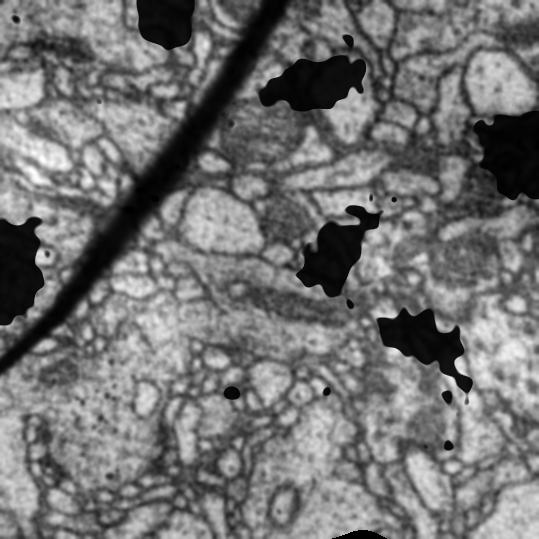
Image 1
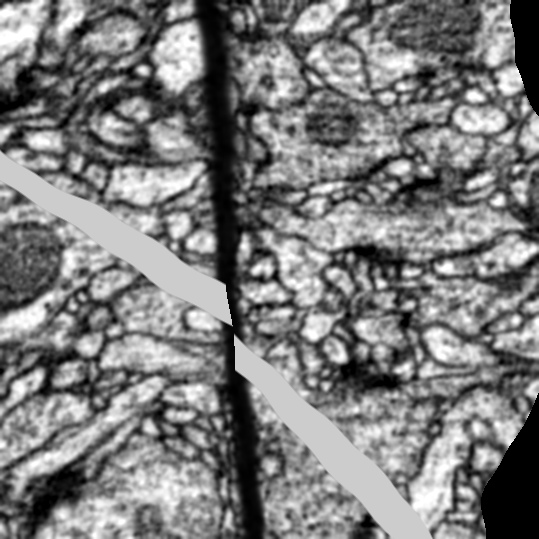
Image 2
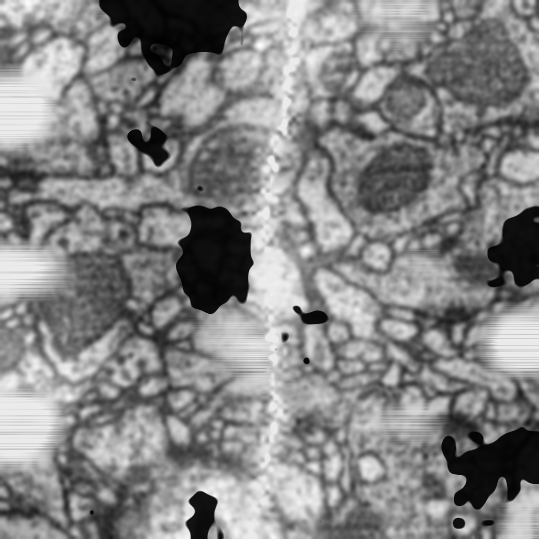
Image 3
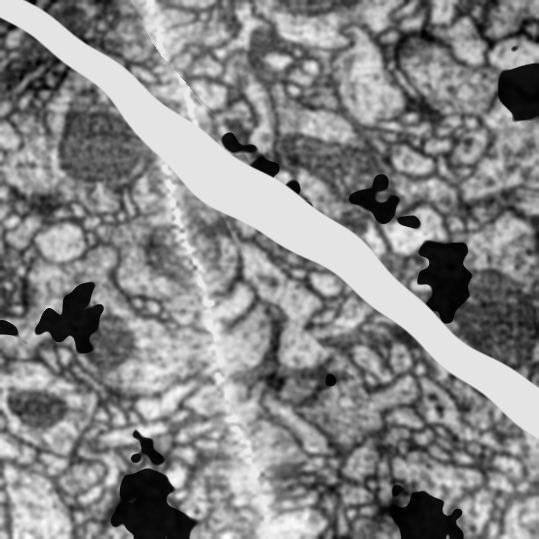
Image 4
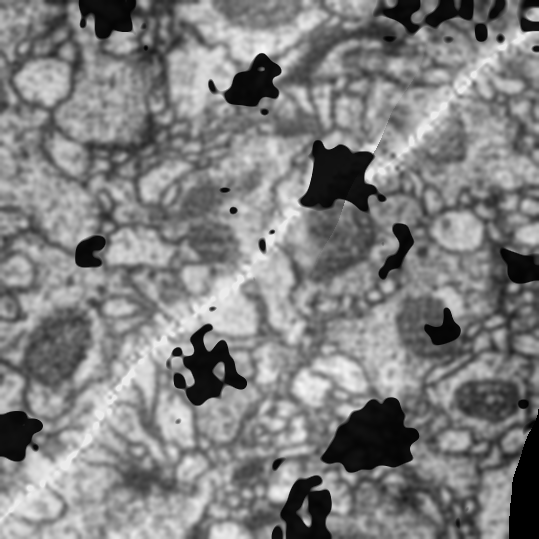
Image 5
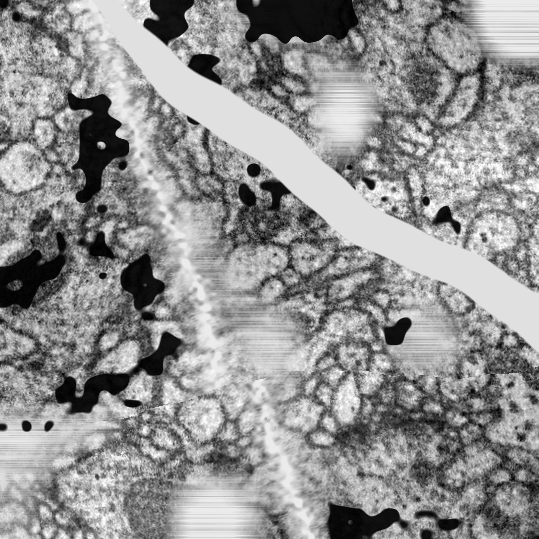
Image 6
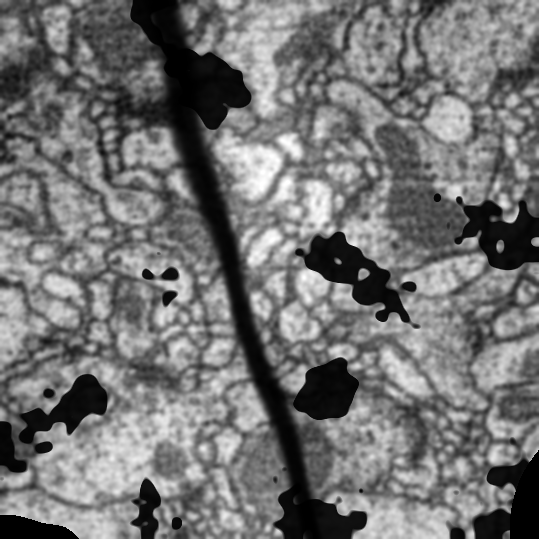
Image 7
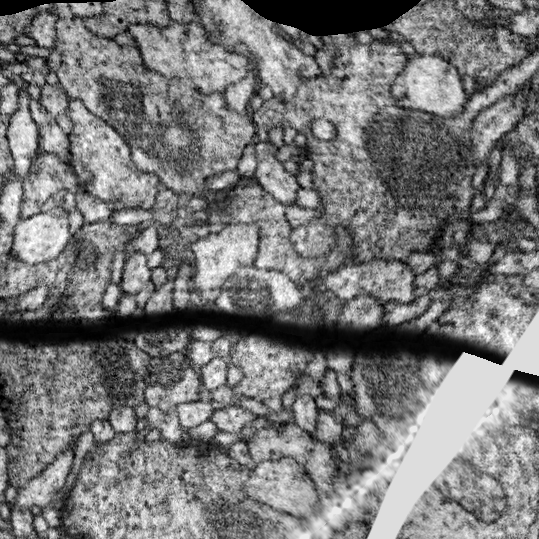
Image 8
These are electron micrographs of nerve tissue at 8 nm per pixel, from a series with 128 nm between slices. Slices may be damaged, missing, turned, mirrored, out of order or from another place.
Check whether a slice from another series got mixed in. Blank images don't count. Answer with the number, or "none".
none

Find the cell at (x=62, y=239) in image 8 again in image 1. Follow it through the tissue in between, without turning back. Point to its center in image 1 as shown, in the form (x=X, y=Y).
(x=23, y=89)

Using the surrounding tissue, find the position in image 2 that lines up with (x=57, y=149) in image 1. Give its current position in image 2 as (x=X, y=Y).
(x=445, y=164)

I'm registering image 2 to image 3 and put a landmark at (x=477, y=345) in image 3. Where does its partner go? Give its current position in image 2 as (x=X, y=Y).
(x=410, y=294)

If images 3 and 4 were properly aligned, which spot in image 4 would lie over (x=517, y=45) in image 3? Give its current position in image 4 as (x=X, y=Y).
(x=62, y=120)

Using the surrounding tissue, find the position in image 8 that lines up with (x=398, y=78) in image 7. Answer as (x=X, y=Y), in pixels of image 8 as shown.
(x=83, y=197)

